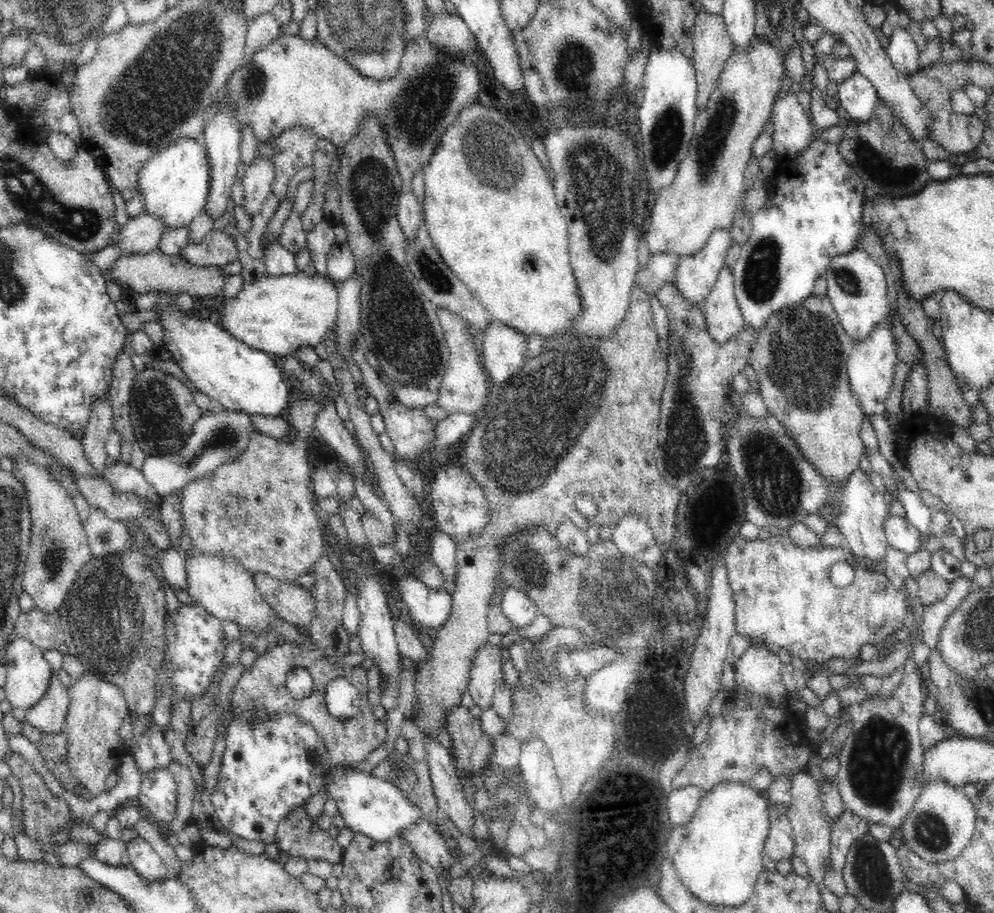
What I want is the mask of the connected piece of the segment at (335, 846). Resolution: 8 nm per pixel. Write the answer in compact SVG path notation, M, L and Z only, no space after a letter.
M306 806L281 820L275 841L287 856L301 856L306 860L321 858L332 864L341 862L345 851L328 831L316 827L316 821L312 821L306 813Z

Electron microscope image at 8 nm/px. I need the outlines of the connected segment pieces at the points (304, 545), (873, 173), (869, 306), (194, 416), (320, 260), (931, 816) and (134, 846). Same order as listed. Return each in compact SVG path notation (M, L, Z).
M292 391L290 408L287 410L285 418L292 423L292 427L296 427L296 440L280 442L258 432L258 429L254 430L252 442L244 452L244 458L241 458L240 462L220 466L214 472L214 478L210 480L198 480L187 484L182 489L181 507L183 527L198 550L223 552L225 556L231 554L251 573L265 572L272 578L293 582L298 576L307 574L318 562L328 537L322 525L321 513L314 503L307 447L315 433L315 417L319 408Z
M879 103L874 114L866 122L849 121L844 125L844 135L839 142L839 152L844 160L856 171L865 184L865 196L888 196L889 198L910 198L920 194L930 182L928 160L922 149L906 127L890 113L890 109Z
M858 245L853 251L834 257L824 276L827 279L827 295L842 326L855 343L866 338L874 326L888 316L888 284L884 270L862 245Z
M150 365L138 371L131 397L131 424L133 432L146 456L165 456L179 452L192 435L194 424L204 411L196 406L194 393L174 375L156 370Z
M324 217L323 220L313 226L311 231L307 232L306 247L310 250L312 260L314 260L311 266L316 266L311 270L318 270L317 273L322 276L327 274L326 254L337 243L332 225Z
M932 778L925 782L920 796L916 798L911 811L903 820L902 826L898 832L902 832L902 841L910 847L912 852L922 856L924 860L934 863L943 863L950 858L954 858L966 848L975 831L975 822L977 810L974 804L970 802L971 798L964 795L964 786L952 786L943 778Z
M139 834L135 836L135 839L126 843L125 851L129 856L129 866L147 882L151 884L159 882L160 884L162 880L171 878L160 856L154 851L152 845Z

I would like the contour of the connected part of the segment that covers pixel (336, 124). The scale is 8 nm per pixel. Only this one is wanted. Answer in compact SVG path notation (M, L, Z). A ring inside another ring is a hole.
M427 31L420 36L408 40L406 51L401 59L398 72L386 80L376 80L362 76L354 67L350 67L342 58L335 56L318 40L305 42L298 35L282 35L270 44L268 48L260 50L254 60L246 67L236 69L227 80L218 101L229 94L231 100L238 107L238 122L240 126L251 124L255 137L259 142L270 142L270 138L280 136L281 132L298 125L311 128L319 138L330 140L336 147L345 148L350 139L370 121L380 127L384 139L394 155L394 163L398 167L398 175L402 181L401 192L398 196L397 220L402 227L407 242L416 234L420 224L422 204L412 190L412 179L418 171L424 170L434 154L445 132L454 124L465 108L470 104L478 104L482 94L480 86L480 70L474 66L468 53L448 53L432 44L427 37Z

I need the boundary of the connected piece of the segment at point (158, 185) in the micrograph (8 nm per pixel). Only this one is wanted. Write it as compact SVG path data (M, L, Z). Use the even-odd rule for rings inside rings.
M178 139L175 140L167 149L162 150L153 156L140 171L140 194L144 196L145 212L161 216L163 222L169 228L178 226L189 226L189 224L205 210L211 187L211 166L208 156L208 149L204 140Z

